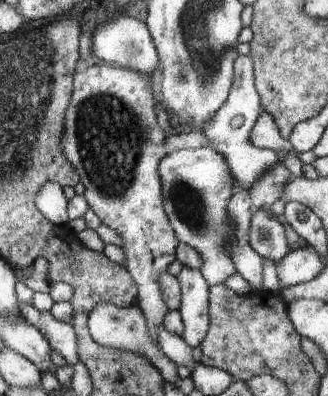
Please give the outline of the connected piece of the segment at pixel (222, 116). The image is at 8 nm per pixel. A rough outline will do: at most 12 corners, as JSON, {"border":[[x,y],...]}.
{"border":[[252,58],[234,59],[234,86],[202,125],[236,192],[254,187],[275,151],[249,138],[264,111]]}

